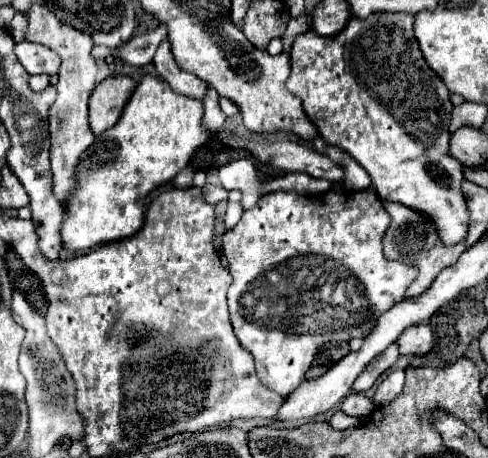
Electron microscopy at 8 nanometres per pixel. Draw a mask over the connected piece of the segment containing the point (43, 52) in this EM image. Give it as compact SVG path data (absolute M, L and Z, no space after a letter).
M20 41L14 45L14 53L30 75L36 75L36 73L56 75L58 73L60 57L52 49L48 49L46 45Z

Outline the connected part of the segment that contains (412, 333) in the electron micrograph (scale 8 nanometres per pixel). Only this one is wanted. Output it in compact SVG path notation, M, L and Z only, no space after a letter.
M420 323L404 329L404 333L398 339L398 345L400 345L400 355L426 355L434 345L434 335L430 325Z

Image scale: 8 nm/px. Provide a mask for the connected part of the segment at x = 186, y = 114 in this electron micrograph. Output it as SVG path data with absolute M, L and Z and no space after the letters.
M146 75L138 83L128 105L124 107L118 125L114 125L114 129L104 131L102 135L96 135L92 147L86 149L86 153L82 153L80 157L80 163L76 167L76 177L74 177L76 187L68 195L66 219L60 229L64 249L80 253L102 243L120 241L136 235L144 223L146 197L156 187L172 181L176 173L188 165L194 151L218 135L214 131L206 131L202 117L204 117L202 101L174 93L170 85L166 85L166 81Z

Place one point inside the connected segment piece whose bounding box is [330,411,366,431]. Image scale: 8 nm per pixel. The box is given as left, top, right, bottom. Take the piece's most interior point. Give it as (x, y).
(339, 421)

